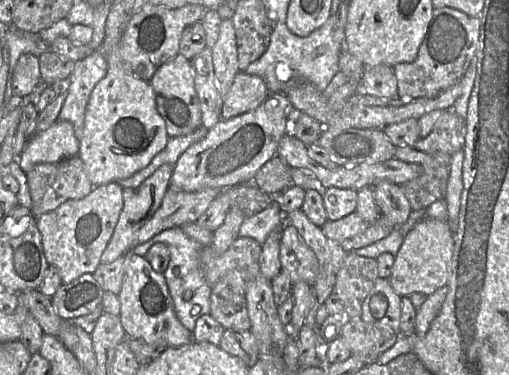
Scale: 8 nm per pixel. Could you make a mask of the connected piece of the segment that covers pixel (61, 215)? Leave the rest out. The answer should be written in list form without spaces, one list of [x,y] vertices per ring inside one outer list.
[[[117,182],[94,186],[89,195],[82,199],[67,200],[53,211],[36,217],[37,228],[41,234],[41,241],[46,260],[54,266],[62,283],[70,283],[83,274],[93,274],[101,263],[101,255],[106,249],[123,208],[123,187]]]

